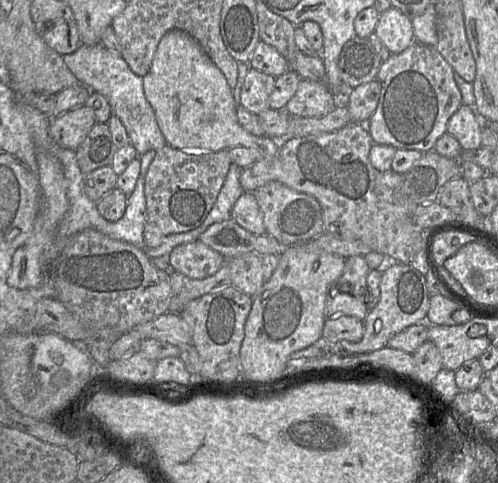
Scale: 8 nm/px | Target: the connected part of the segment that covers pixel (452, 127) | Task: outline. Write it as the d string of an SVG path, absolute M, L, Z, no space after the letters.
M464 104L450 117L447 132L459 142L462 150L477 149L481 144L482 120L474 107Z

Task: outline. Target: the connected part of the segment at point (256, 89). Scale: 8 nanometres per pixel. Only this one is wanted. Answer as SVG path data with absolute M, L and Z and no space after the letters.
M250 67L240 94L241 105L256 115L270 108L269 99L276 77Z

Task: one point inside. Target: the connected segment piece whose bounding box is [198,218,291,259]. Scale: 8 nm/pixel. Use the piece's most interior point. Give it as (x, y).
(227, 237)

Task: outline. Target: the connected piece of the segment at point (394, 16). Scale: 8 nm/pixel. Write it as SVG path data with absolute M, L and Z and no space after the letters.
M393 6L380 14L374 33L391 54L403 52L415 41L411 19Z

